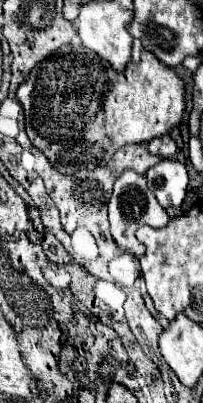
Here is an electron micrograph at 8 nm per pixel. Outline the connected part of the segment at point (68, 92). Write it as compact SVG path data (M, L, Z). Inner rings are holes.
M65 45L53 59L49 55L29 71L27 81L17 89L17 99L23 105L25 131L33 147L37 147L63 175L107 165L117 149L129 143L149 143L151 139L169 133L185 113L185 89L181 77L165 63L157 61L149 51L141 53L139 63L131 61L123 73L115 73L97 53L85 47L73 49L71 45Z

